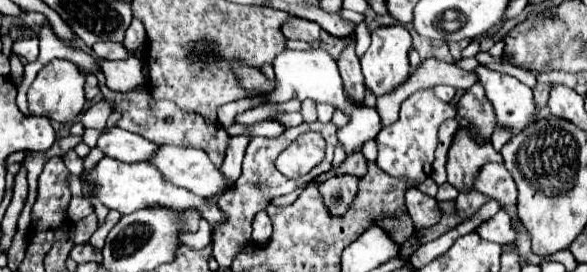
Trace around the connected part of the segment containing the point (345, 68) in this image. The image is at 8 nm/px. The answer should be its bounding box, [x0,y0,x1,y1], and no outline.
[338,37,364,101]

